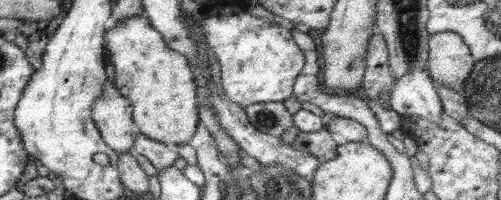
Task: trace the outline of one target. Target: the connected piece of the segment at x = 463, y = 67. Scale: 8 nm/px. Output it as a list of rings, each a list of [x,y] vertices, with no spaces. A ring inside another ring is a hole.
[[[455,32],[430,35],[427,69],[436,84],[449,85],[459,92],[459,87],[463,87],[463,83],[474,72],[477,61],[463,35]]]

